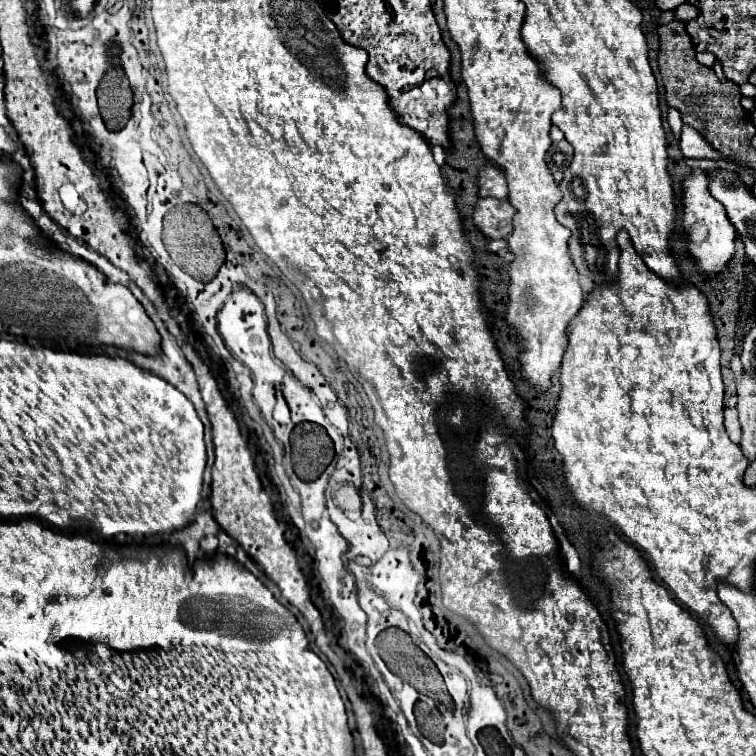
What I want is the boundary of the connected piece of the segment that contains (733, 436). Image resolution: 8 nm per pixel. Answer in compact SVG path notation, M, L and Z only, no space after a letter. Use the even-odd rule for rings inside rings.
M725 409L725 427L727 427L727 435L733 443L739 443L741 439L741 425L739 425L739 417L735 409Z

